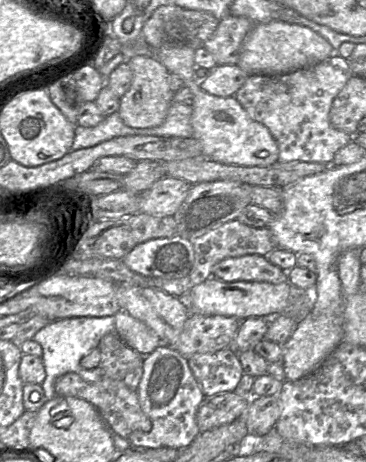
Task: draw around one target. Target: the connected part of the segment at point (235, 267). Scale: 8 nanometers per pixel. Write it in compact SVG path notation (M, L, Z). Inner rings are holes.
M244 255L225 258L212 267L211 277L223 282L287 282L287 272L272 265L267 257Z

